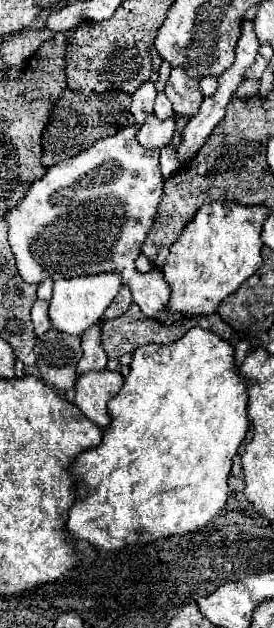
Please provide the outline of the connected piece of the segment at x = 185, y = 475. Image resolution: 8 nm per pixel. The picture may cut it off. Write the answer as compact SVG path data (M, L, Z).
M196 326L196 328L190 328L180 340L176 340L168 346L162 346L162 344L140 346L132 356L130 374L124 382L122 390L108 404L112 424L104 432L102 444L82 452L72 466L72 474L78 478L78 500L70 508L70 516L68 516L66 530L68 530L70 538L72 540L88 540L96 548L108 552L108 550L120 550L120 548L130 546L130 544L148 544L148 542L154 542L158 538L168 538L174 532L192 532L192 530L208 524L210 518L214 514L218 514L222 510L222 506L226 504L226 498L228 498L226 480L228 480L228 474L232 468L232 458L238 454L238 448L248 434L250 422L248 422L248 414L246 414L246 406L248 406L248 392L246 390L248 390L248 380L234 370L234 348L228 346L228 342L220 340L216 334L212 334L208 330L202 330Z

